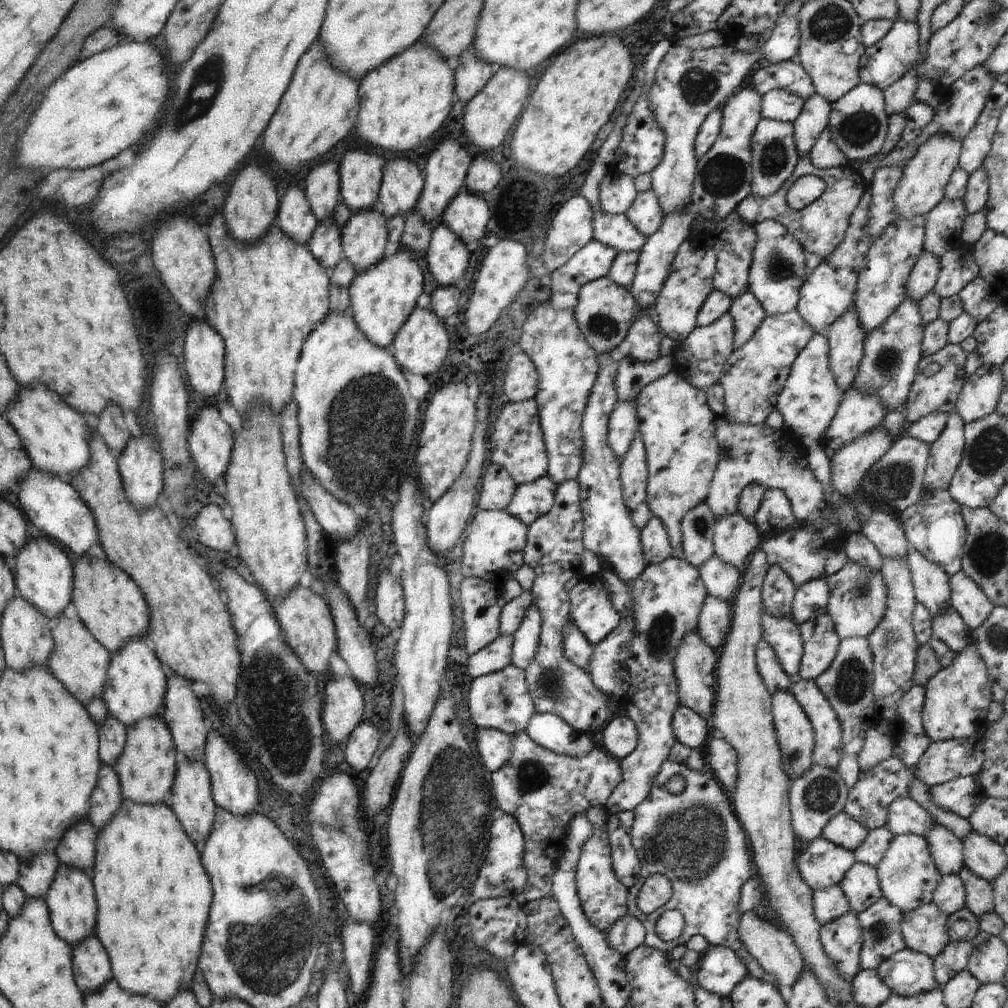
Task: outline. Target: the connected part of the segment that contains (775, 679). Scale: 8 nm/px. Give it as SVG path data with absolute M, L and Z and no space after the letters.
M760 640L757 645L756 661L758 673L771 696L777 691L789 690L793 679L782 671L776 654L768 641Z

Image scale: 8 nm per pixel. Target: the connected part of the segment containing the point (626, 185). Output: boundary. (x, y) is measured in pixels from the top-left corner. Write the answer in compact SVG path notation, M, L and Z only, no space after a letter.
M613 168L602 178L600 186L600 206L604 213L625 214L636 199L638 190L634 180Z

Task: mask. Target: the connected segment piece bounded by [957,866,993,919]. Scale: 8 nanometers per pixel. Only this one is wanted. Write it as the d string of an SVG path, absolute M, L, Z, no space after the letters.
M964 866L957 876L962 880L966 892L966 907L975 917L993 911L993 888L990 882L972 873Z

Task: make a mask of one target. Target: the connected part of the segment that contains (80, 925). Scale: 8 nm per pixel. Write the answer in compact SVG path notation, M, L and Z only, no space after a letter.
M60 863L50 891L44 897L44 902L50 914L54 933L71 947L74 944L80 944L86 936L90 936L94 932L96 896L94 896L94 888L92 888L90 878L84 872L80 872L76 868L68 868L66 864Z

